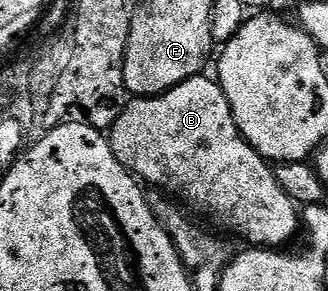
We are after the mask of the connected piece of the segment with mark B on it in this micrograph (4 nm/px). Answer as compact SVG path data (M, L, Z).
M203 73L197 74L191 79L181 81L178 85L169 88L161 95L132 98L130 102L128 102L127 108L121 113L121 117L117 117L117 121L109 129L109 138L111 140L113 153L117 157L117 161L121 161L123 167L134 172L144 184L152 183L152 185L155 186L155 189L158 189L160 192L166 193L176 200L184 199L193 210L200 211L203 215L208 215L213 222L220 223L225 230L232 231L233 234L240 235L243 239L248 239L248 241L251 242L248 244L254 245L259 249L286 248L288 246L287 242L289 242L298 231L301 231L300 208L289 197L289 193L285 193L285 189L281 189L281 185L277 181L272 164L264 159L263 156L247 142L247 138L239 131L239 126L235 123L235 118L231 112L231 106L225 97L225 93L221 89L221 85L214 78L206 79L205 76L206 74Z

